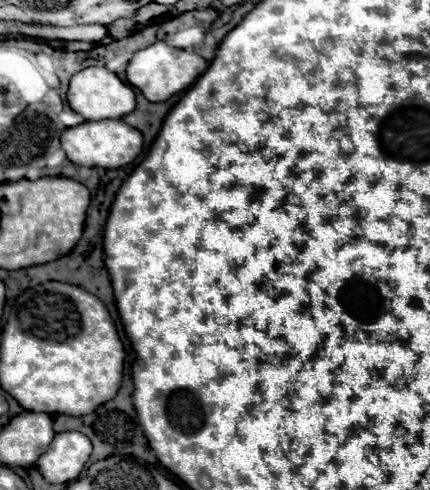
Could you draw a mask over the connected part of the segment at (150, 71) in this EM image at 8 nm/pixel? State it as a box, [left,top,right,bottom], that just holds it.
[127,40,207,102]

